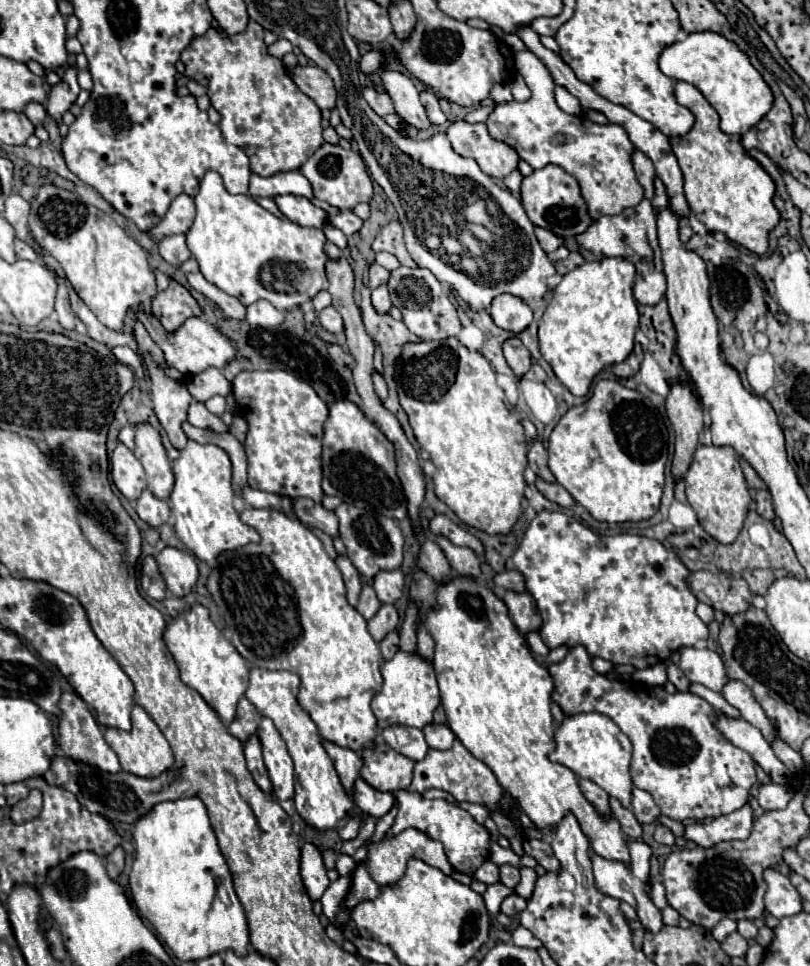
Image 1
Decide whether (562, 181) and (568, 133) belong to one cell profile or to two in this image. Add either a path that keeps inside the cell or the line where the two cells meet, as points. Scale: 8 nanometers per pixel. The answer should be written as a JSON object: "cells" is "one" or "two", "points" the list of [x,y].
{"cells":"two","points":[[534,170],[542,169],[550,164],[558,165],[575,177],[579,182],[582,196],[585,198],[588,210],[594,220]]}

